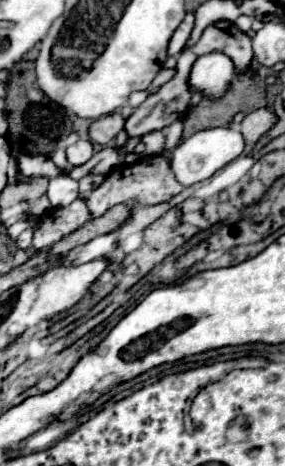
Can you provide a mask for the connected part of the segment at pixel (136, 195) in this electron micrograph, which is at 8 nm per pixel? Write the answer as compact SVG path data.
M153 155L153 157L141 157L133 165L119 165L115 171L105 175L105 181L93 189L87 197L87 207L93 217L103 215L107 209L111 209L117 203L127 203L127 201L139 201L143 205L157 205L163 201L169 201L177 193L183 191L183 185L175 179L175 173L171 171L171 165L165 157Z

